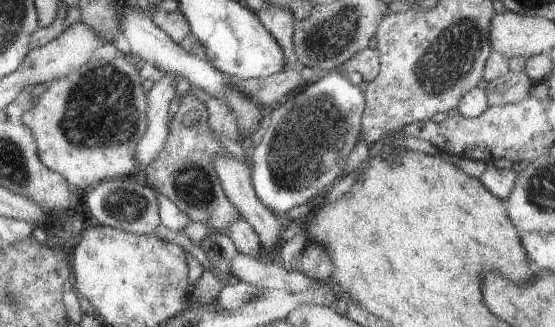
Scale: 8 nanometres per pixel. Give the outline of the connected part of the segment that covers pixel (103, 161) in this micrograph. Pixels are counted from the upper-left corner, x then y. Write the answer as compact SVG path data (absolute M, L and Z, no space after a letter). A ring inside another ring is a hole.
M124 52L114 56L108 63L94 57L86 61L86 63L76 69L76 71L72 71L72 73L68 73L68 75L65 75L60 79L51 81L50 85L48 85L48 88L42 95L34 98L32 107L20 115L20 123L24 125L24 127L28 127L30 132L32 132L40 163L42 163L45 168L60 175L60 177L62 177L72 189L77 190L78 193L83 193L90 186L98 183L98 181L104 181L104 179L122 178L123 176L132 177L137 170L134 159L134 147L136 147L138 139L140 139L140 136L144 133L144 129L146 129L146 121L144 121L144 113L146 113L146 97L145 91L142 89L140 77L138 76L137 70L134 69L134 66L135 63L132 58Z

